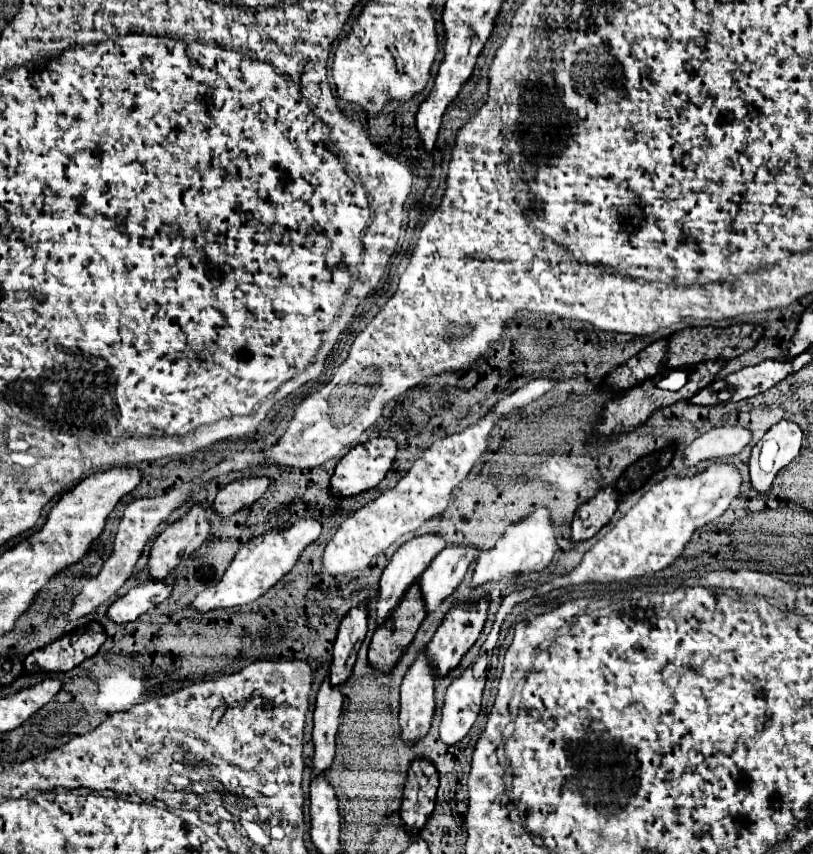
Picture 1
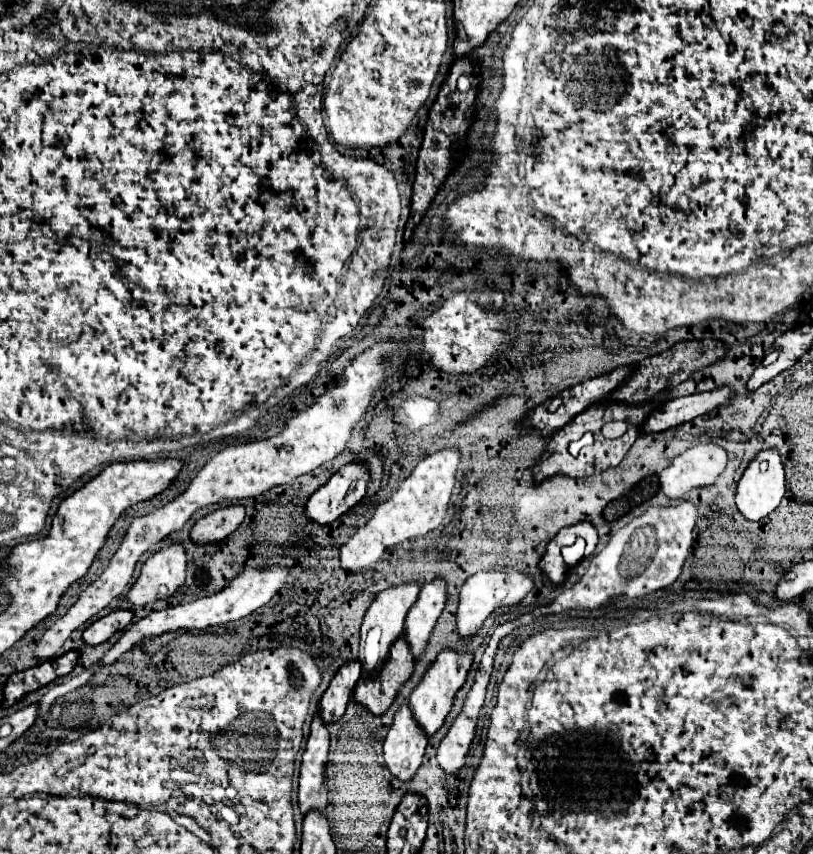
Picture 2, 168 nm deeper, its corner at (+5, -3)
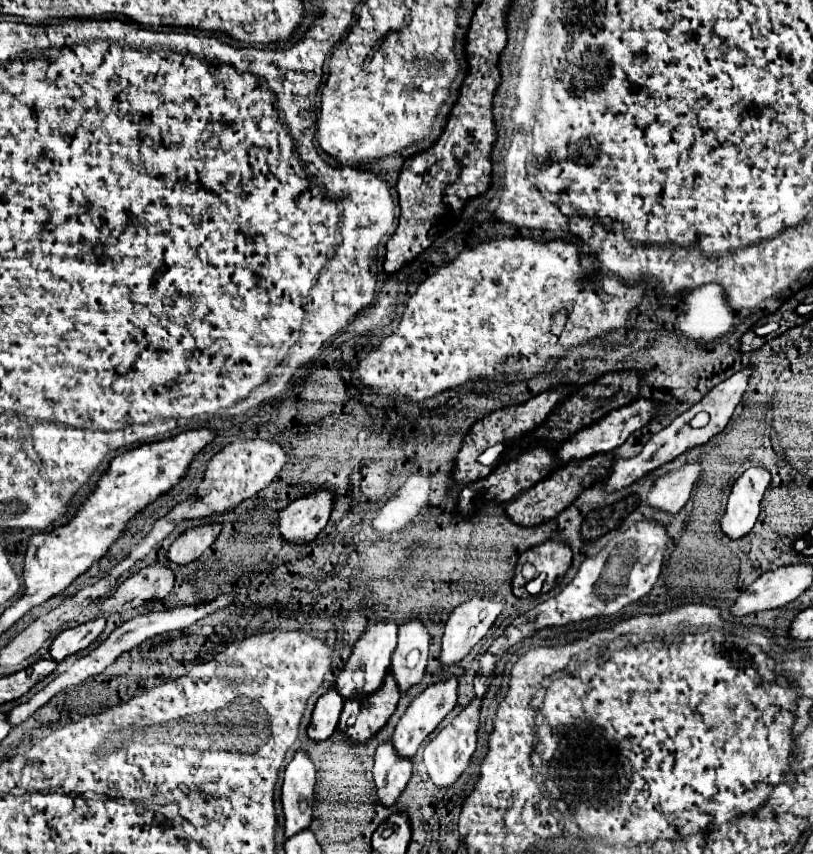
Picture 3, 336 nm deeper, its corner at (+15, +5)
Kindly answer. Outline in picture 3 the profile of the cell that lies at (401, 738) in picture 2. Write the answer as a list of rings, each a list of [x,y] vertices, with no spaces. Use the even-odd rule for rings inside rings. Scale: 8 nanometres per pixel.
[[[391,741],[381,743],[377,747],[375,765],[373,765],[373,781],[379,803],[385,807],[395,805],[409,779],[411,779],[411,761],[401,759],[395,753]]]

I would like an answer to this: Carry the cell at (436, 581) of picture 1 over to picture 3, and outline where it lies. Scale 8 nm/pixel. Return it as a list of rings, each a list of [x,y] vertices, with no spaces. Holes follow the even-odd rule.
[[[409,621],[399,627],[399,643],[393,655],[391,673],[401,693],[419,685],[427,669],[429,635],[421,621]]]

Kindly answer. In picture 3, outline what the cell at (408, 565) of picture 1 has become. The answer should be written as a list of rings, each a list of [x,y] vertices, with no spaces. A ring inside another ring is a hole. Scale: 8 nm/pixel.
[[[379,621],[375,625],[367,625],[365,633],[353,647],[349,661],[345,663],[343,671],[337,677],[337,683],[335,683],[337,693],[341,693],[343,699],[363,699],[363,697],[369,697],[371,693],[375,693],[377,689],[381,689],[385,675],[391,667],[391,657],[393,657],[395,645],[397,645],[397,625],[393,621]]]

